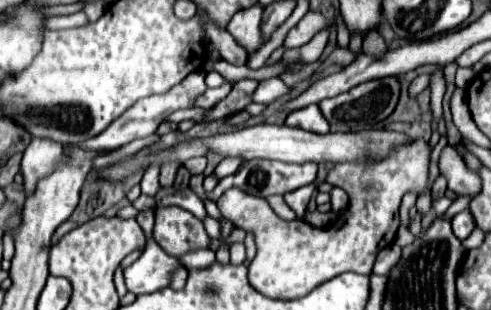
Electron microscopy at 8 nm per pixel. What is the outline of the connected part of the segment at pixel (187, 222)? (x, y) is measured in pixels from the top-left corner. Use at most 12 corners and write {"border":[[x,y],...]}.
{"border":[[178,206],[156,212],[154,238],[170,256],[206,248],[202,222]]}

